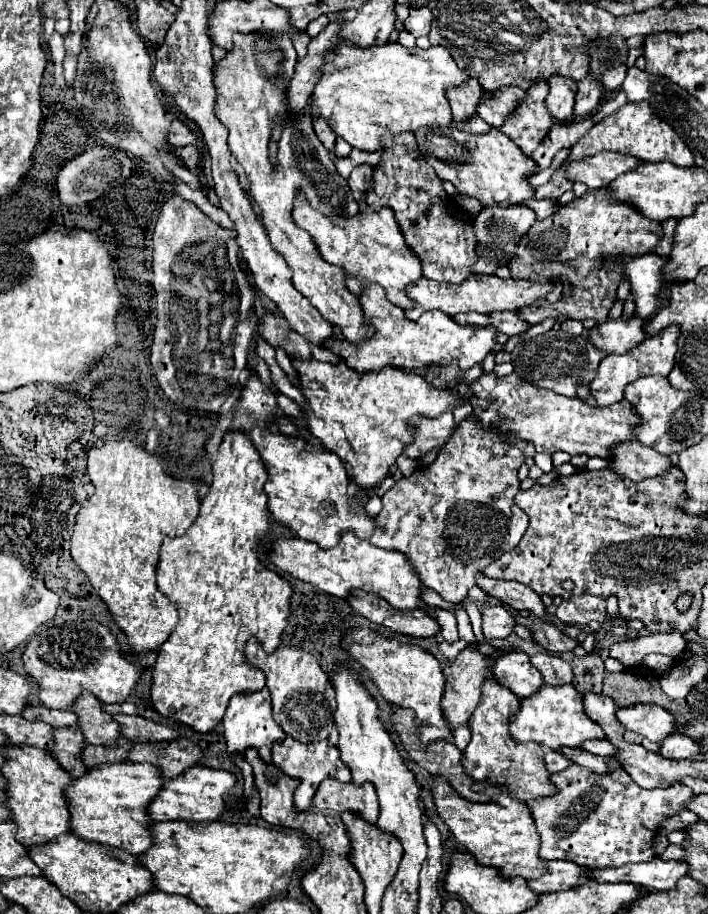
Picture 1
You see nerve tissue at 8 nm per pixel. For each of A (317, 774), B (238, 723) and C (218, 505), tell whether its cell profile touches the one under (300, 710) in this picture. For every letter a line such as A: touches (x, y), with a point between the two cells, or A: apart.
A: touches (304, 742)
B: touches (272, 713)
C: touches (263, 650)

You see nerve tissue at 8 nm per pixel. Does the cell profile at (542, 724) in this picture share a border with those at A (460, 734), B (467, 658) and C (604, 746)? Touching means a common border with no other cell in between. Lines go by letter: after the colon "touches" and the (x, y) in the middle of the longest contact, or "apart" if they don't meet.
A: apart
B: apart
C: touches (589, 739)

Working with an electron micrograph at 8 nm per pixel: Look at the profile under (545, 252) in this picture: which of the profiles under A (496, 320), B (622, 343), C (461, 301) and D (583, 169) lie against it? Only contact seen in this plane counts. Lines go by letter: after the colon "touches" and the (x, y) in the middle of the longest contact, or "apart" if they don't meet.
A: touches (521, 319)
B: touches (601, 322)
C: touches (532, 280)
D: touches (596, 188)

